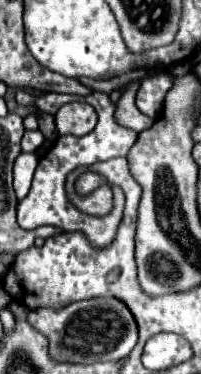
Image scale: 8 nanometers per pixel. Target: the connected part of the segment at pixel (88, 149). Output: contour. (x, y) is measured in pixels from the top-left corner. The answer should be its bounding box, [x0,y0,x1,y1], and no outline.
[17,92,139,248]

